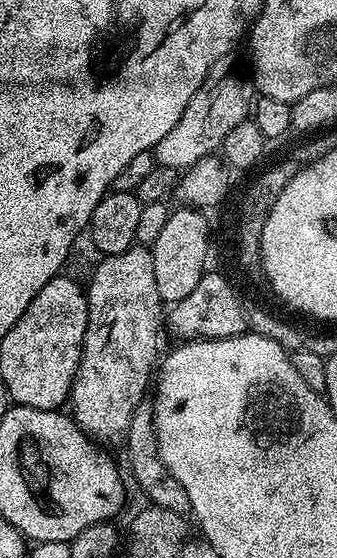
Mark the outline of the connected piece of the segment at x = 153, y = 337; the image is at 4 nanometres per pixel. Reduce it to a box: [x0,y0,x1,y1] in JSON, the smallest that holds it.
[69,244,165,448]

